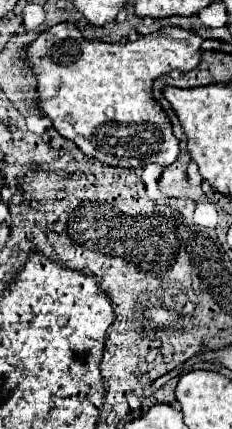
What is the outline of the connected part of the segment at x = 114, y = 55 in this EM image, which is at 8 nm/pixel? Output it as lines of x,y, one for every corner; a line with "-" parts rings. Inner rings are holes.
61,22
39,32
37,40
25,48
25,62
31,66
37,78
39,110
49,116
55,130
63,138
75,142
85,156
97,158
107,166
123,168
141,168
145,164
169,166
179,156
179,140
171,130
169,116
165,116
165,110
155,102
151,86
157,76
167,74
175,68
183,72
193,70
199,64
201,42
203,38
191,30
165,26
157,32
139,36
135,42
109,44
99,40
85,40
71,22

